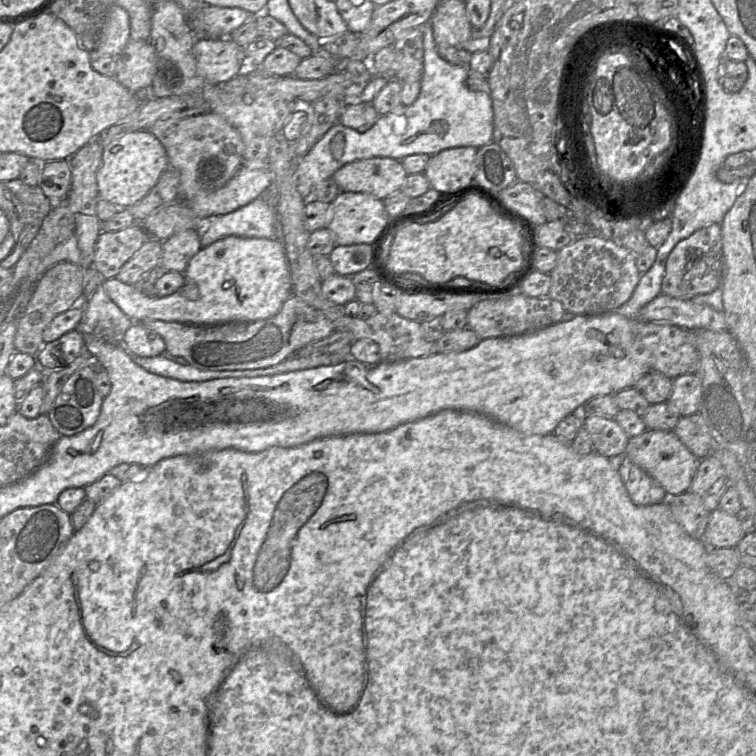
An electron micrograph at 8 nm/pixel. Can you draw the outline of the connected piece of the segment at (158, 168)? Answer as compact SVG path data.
M147 130L127 132L104 147L96 177L99 197L127 209L151 191L169 166L165 148L153 134Z

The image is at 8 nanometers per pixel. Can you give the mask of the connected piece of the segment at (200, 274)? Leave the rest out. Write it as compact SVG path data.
M227 236L201 248L190 260L183 275L184 285L164 297L148 297L135 286L117 278L104 280L103 288L134 323L160 320L197 326L268 319L276 315L293 294L286 252L277 238Z

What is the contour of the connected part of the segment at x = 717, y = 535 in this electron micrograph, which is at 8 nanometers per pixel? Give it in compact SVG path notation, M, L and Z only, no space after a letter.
M717 508L711 512L702 540L707 547L735 548L745 535L736 515Z

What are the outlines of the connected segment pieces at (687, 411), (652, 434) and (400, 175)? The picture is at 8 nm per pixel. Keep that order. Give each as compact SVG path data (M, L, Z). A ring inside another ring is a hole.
M684 374L673 379L672 391L666 401L680 417L697 413L702 384L696 374Z
M646 429L639 436L631 437L624 456L654 478L669 496L676 496L689 490L700 462L673 431L654 429Z
M374 157L345 164L332 179L341 192L366 193L384 200L400 191L406 176L400 160Z

